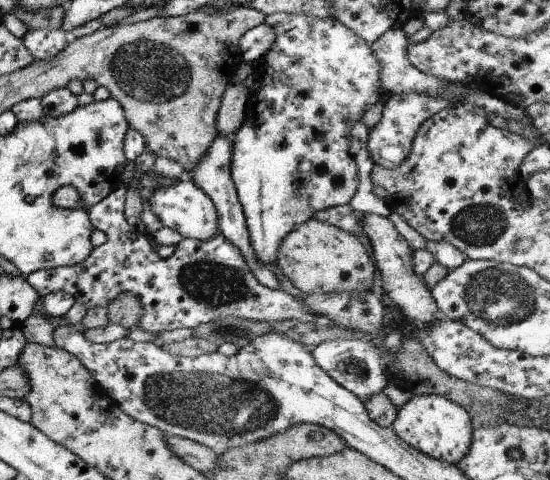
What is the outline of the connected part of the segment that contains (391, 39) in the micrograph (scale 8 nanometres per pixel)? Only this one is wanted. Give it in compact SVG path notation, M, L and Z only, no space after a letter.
M392 28L379 37L371 48L380 62L379 82L389 95L420 92L434 95L446 82L417 70L408 59L407 35L402 28Z

